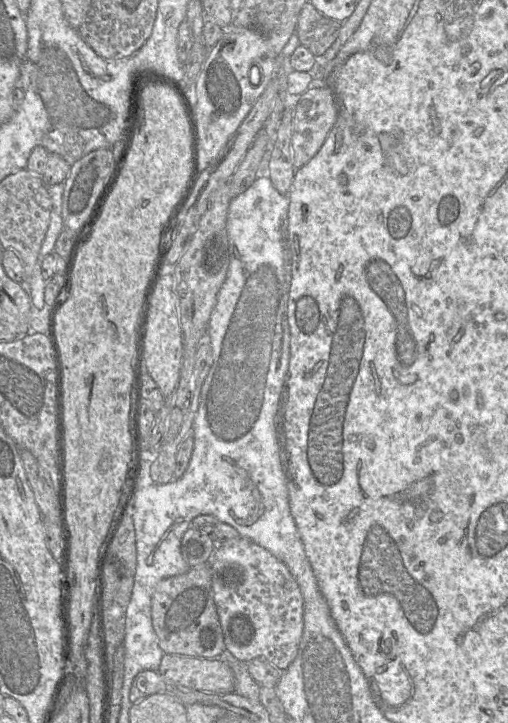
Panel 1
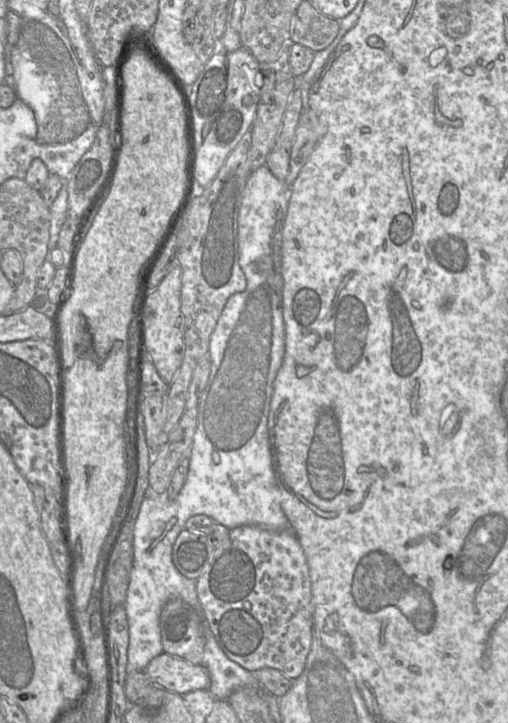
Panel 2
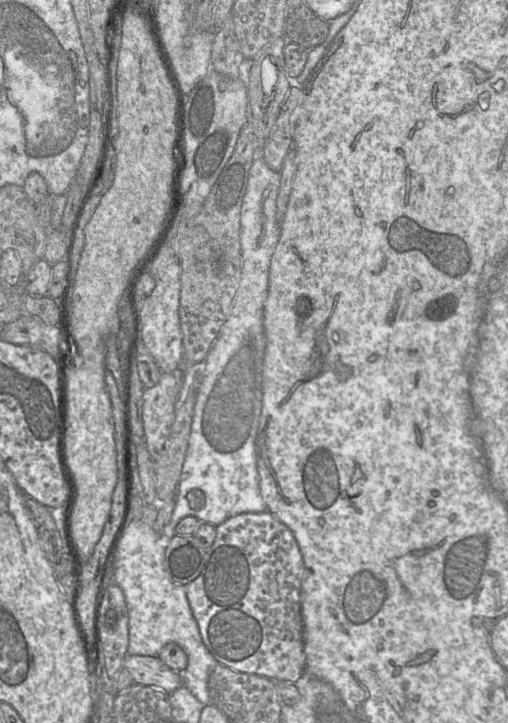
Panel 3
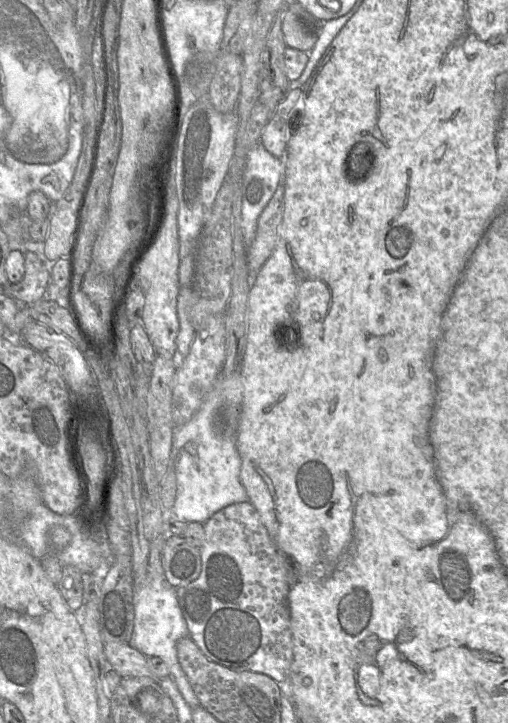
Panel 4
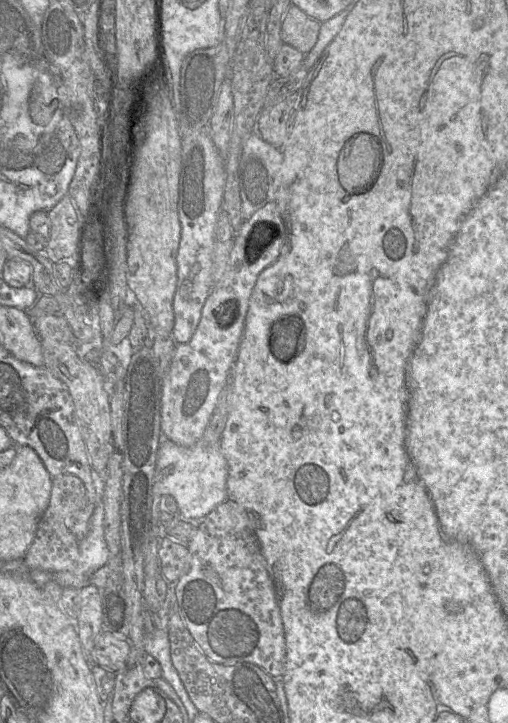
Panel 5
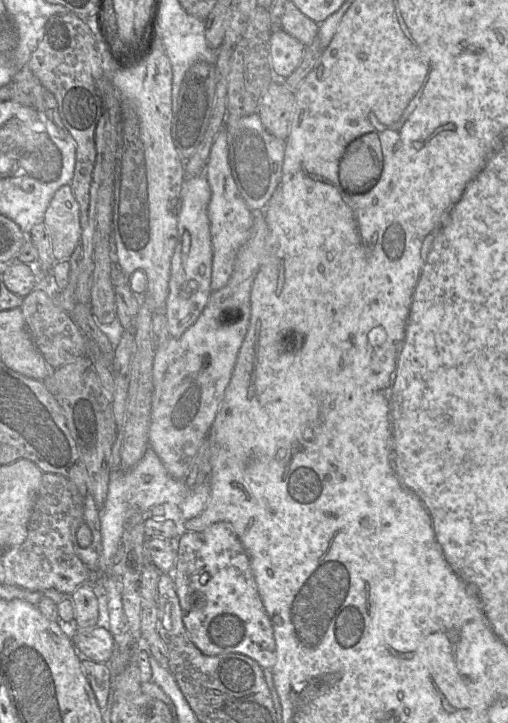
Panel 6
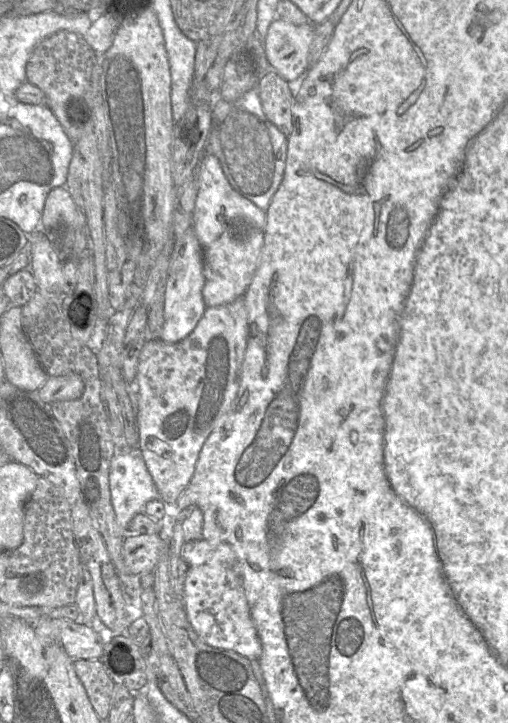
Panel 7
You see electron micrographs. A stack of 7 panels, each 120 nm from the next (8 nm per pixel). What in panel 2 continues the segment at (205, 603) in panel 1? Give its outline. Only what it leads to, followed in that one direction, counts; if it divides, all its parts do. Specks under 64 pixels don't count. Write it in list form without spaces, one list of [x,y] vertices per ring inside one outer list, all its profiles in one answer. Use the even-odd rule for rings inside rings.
[[[180,598],[165,603],[160,614],[161,638],[164,653],[201,664],[205,637],[202,613]]]

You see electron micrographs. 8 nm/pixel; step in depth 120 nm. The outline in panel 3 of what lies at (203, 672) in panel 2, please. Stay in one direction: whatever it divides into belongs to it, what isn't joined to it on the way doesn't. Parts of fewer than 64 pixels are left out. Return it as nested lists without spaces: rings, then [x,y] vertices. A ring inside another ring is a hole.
[[[127,655],[123,667],[135,683],[154,686],[169,694],[183,685],[179,672],[166,666],[158,656]]]

